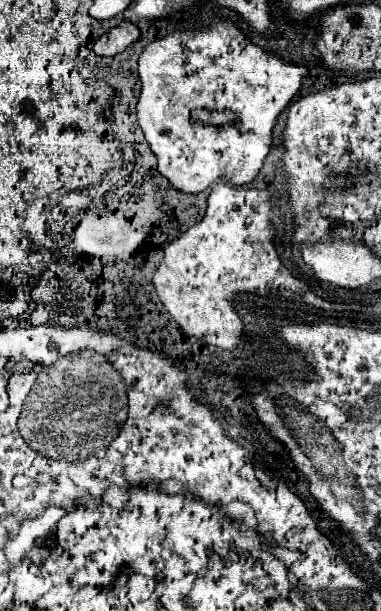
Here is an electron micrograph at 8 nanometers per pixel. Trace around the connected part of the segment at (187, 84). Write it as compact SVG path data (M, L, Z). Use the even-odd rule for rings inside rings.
M212 19L210 27L202 27L202 29L194 29L194 31L176 31L174 35L168 35L164 39L158 39L158 41L146 45L146 49L142 51L142 55L138 59L138 73L140 73L140 79L142 79L142 93L140 93L142 97L140 97L140 103L138 103L138 123L140 123L142 131L144 131L144 137L146 137L148 145L150 145L150 149L158 157L158 173L162 177L166 177L178 191L196 195L196 193L202 193L212 183L216 183L218 179L226 179L232 185L246 185L246 183L250 183L258 175L258 171L260 171L260 167L262 167L262 163L264 163L264 159L266 159L266 155L270 151L272 127L276 123L276 117L290 103L290 99L296 95L296 91L300 89L302 79L308 73L308 69L306 69L306 65L296 65L296 63L282 61L282 59L274 57L272 53L252 45L250 41L244 39L244 35L240 33L240 29L234 23L230 23L226 19ZM194 109L206 109L206 111L230 109L238 117L238 123L226 123L226 125L220 125L220 127L202 127L200 123L192 121L192 117L190 117L190 113Z

